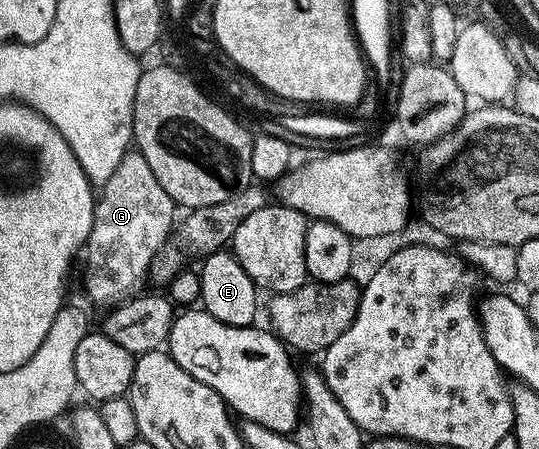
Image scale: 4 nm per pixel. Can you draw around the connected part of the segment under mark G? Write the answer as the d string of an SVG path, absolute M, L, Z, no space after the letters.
M133 149L123 157L123 161L119 161L119 169L115 169L115 173L111 173L111 177L100 188L99 194L96 196L93 205L93 224L91 225L91 233L89 240L85 242L83 248L83 259L85 255L85 295L93 303L109 303L108 305L116 305L132 296L138 290L137 287L141 282L146 282L149 274L149 266L151 261L161 252L161 248L166 246L169 230L173 227L173 210L175 204L173 198L167 193L167 189L163 189L163 185L159 185L159 181L155 181L155 173L151 173L151 165L147 165L147 161L141 155L141 152Z

